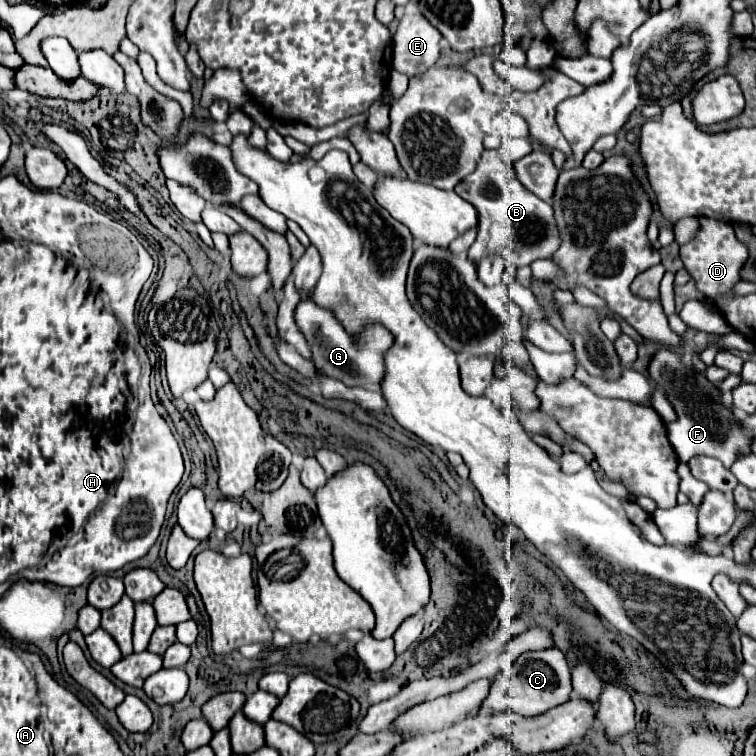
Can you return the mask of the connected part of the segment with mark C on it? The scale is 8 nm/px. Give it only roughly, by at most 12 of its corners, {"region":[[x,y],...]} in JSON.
{"region":[[558,648],[526,652],[482,708],[542,714],[572,692]]}

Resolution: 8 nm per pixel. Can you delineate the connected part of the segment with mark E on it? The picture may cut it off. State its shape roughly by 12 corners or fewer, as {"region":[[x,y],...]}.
{"region":[[418,10],[394,34],[392,66],[408,78],[440,58],[442,34]]}

